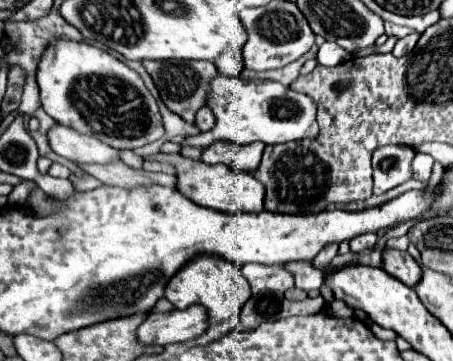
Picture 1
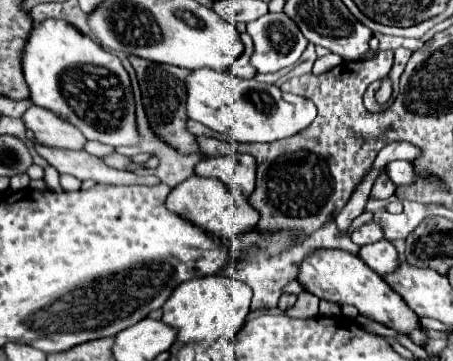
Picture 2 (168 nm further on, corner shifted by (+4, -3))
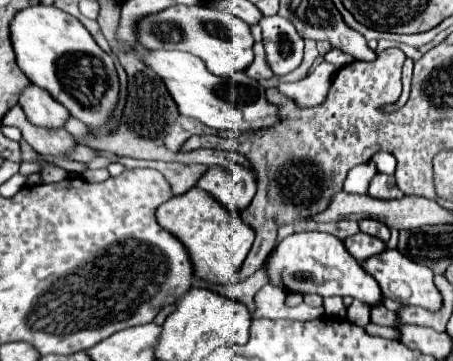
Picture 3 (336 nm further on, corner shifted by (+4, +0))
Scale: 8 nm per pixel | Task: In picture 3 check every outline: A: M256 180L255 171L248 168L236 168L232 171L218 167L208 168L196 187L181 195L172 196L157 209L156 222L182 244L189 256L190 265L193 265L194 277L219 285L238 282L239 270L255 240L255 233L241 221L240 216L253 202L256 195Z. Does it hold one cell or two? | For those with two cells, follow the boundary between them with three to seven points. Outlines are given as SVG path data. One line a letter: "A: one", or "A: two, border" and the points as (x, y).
A: two, border (196, 186), (216, 200), (228, 212), (239, 218)

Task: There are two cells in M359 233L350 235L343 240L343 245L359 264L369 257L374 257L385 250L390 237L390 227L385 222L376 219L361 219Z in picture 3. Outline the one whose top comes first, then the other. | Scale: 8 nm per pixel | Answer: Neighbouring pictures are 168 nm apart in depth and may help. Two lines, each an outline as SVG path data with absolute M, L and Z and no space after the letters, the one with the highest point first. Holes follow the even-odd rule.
M361 219L358 223L362 233L372 235L372 237L378 237L384 243L389 241L390 227L385 225L385 222L377 221L376 219Z
M360 230L359 233L346 237L343 240L343 245L345 245L347 252L359 261L359 264L366 261L369 257L374 257L374 255L381 253L386 248L386 243L381 241L381 239L362 233Z

